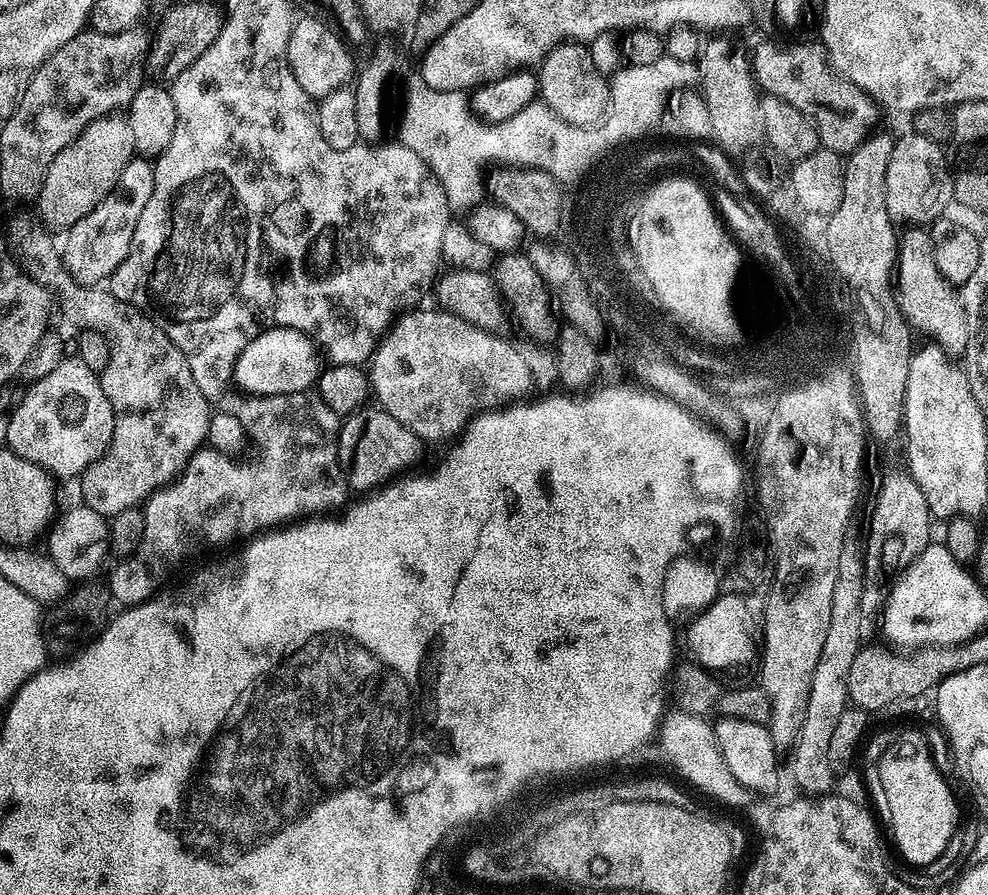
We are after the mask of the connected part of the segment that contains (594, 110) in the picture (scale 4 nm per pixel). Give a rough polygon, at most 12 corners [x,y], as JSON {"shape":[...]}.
{"shape":[[588,46],[548,52],[536,77],[541,103],[576,127],[609,104],[607,77]]}

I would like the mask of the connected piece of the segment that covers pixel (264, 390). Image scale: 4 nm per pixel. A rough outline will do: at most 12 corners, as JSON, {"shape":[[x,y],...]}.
{"shape":[[269,326],[234,365],[253,396],[308,392],[321,353],[298,329]]}

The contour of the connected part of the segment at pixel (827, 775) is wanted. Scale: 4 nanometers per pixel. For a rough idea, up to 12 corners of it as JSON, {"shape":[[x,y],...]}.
{"shape":[[859,579],[834,582],[830,624],[790,749],[792,780],[824,794],[834,725],[860,652]]}

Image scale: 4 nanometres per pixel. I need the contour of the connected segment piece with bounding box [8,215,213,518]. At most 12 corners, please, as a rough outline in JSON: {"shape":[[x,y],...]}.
{"shape":[[35,215],[19,271],[110,346],[108,449],[78,477],[106,518],[167,488],[213,413],[152,319],[64,269]]}

